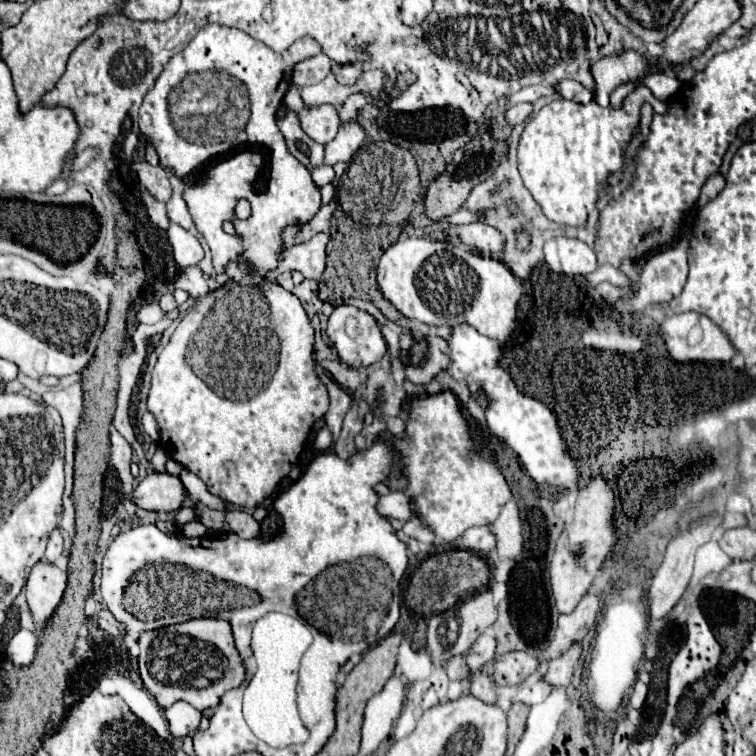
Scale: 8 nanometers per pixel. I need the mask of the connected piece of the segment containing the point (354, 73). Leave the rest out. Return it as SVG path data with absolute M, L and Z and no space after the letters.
M345 64L345 66L335 66L333 74L337 76L339 84L353 84L361 76L361 68L357 64Z

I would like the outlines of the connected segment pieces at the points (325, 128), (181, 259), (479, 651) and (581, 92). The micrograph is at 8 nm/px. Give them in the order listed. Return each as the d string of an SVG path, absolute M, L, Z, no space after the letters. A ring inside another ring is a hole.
M291 84L289 92L285 94L285 104L291 112L297 114L299 118L299 124L303 128L303 132L315 140L317 144L329 144L339 126L341 126L341 120L339 120L339 114L337 114L337 108L331 106L331 104L323 104L323 106L307 106L301 96L299 96L299 90L295 84Z
M171 224L167 234L169 234L169 242L173 246L173 258L181 270L185 270L189 266L197 266L203 260L203 256L205 256L203 248L193 234L189 234L187 230L183 230L177 224Z
M487 630L485 634L479 636L477 644L473 646L473 652L469 652L467 656L467 666L471 670L477 670L485 664L489 664L493 658L495 658L495 648L497 648L497 642L495 642L495 636L491 630Z
M561 80L559 84L555 84L557 92L573 102L589 102L593 100L593 92L589 88L585 88L583 84L575 82L575 80Z

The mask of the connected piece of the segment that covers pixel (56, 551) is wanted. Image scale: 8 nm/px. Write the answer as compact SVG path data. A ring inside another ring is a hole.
M57 528L57 530L51 534L51 538L49 538L45 560L51 562L51 564L55 564L57 558L61 556L61 552L63 552L63 538L61 538L61 532L59 532L59 528Z

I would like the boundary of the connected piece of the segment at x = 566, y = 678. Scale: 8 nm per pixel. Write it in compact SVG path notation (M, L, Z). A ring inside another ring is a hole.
M573 642L561 656L549 662L545 680L553 686L567 686L571 682L573 668L579 662L579 658L581 658L581 642Z

